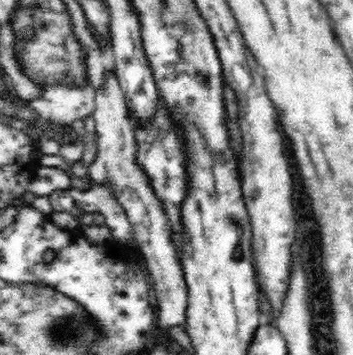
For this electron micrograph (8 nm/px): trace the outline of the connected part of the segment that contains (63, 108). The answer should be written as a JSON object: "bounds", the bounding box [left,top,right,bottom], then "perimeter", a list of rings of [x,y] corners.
{"bounds":[28,82,96,125],"perimeter":[[[54,82],[44,86],[40,96],[30,100],[28,106],[52,123],[70,125],[74,120],[83,120],[93,114],[95,94],[96,89],[90,82],[82,88]]]}

